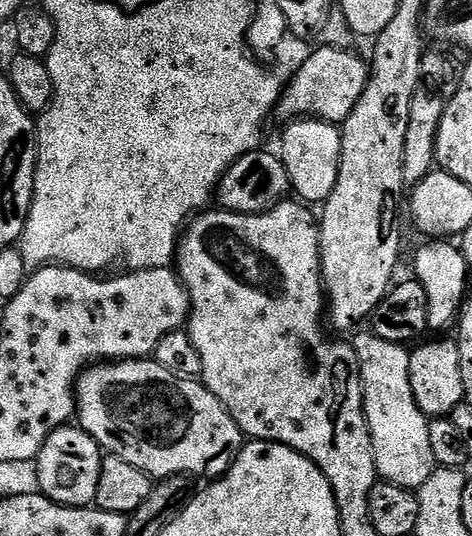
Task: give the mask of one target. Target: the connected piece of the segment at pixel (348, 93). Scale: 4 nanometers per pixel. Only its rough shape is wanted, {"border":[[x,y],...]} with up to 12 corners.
{"border":[[323,44],[285,83],[285,120],[341,124],[370,79],[367,59]]}

